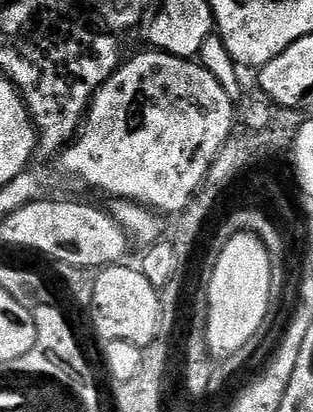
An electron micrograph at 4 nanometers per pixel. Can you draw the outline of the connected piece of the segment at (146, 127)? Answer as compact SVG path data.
M146 51L139 53L136 57L131 57L122 62L115 74L107 80L104 85L91 98L91 103L87 107L87 116L83 118L82 126L75 135L75 140L58 154L59 169L67 177L72 177L75 181L80 181L83 185L88 185L91 189L96 189L99 193L108 193L111 199L122 199L125 201L136 201L139 205L145 205L149 209L154 209L160 214L178 215L182 213L186 205L191 202L191 197L203 186L205 175L209 167L217 159L221 147L229 139L231 130L234 129L237 120L236 102L227 94L225 87L209 75L205 66L199 64L198 60L185 57L174 57L168 53L158 51Z

